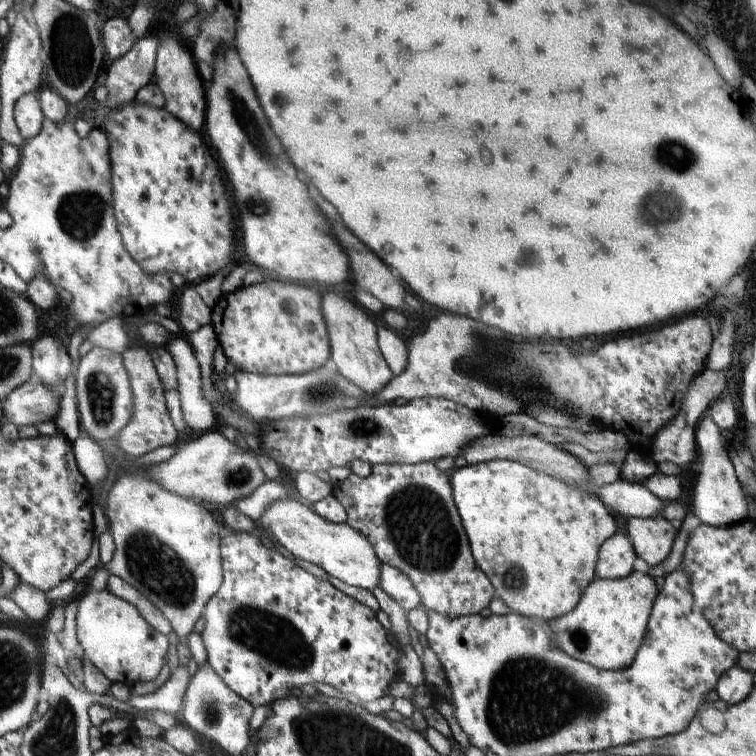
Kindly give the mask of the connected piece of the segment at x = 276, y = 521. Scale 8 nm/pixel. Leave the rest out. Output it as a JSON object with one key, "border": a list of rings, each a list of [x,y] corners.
{"border":[[[282,498],[272,502],[262,512],[260,524],[270,532],[272,539],[288,549],[290,554],[319,566],[337,580],[368,592],[379,586],[382,562],[376,558],[370,542],[348,524],[328,522],[318,516],[313,508],[304,506],[294,498]]]}

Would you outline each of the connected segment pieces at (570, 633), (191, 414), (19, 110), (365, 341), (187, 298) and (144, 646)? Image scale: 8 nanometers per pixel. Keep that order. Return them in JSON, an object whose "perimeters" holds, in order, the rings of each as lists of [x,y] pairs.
{"perimeters":[[[[633,571],[625,578],[596,578],[582,594],[574,610],[548,622],[555,646],[567,656],[598,669],[618,671],[632,665],[642,645],[657,594],[648,573]]],[[[176,334],[164,348],[176,364],[178,394],[186,426],[196,432],[215,430],[219,424],[218,416],[214,414],[210,402],[202,396],[201,370],[192,346]]],[[[29,93],[22,96],[16,102],[13,118],[26,141],[40,134],[45,116],[37,94]]],[[[321,288],[320,308],[326,323],[330,358],[348,382],[358,386],[364,394],[378,394],[390,380],[393,372],[386,364],[377,343],[377,327],[368,312],[356,308],[356,302],[346,297],[339,297],[330,288]]],[[[194,285],[186,288],[180,296],[180,317],[178,323],[187,332],[196,332],[203,326],[211,324],[212,311],[200,295],[194,290]]],[[[107,589],[102,592],[93,590],[78,601],[75,622],[76,640],[84,650],[85,658],[111,683],[129,685],[158,678],[171,645],[166,636],[146,623],[134,606]]]]}

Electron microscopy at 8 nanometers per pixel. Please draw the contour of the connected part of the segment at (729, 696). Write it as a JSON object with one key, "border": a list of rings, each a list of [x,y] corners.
{"border":[[[735,665],[718,680],[715,692],[728,705],[743,702],[753,690],[753,674]]]}

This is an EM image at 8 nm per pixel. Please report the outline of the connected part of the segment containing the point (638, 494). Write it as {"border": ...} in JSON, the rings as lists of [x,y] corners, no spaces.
{"border":[[[622,479],[596,490],[596,496],[626,521],[629,518],[660,518],[666,502],[654,496],[645,486]]]}

